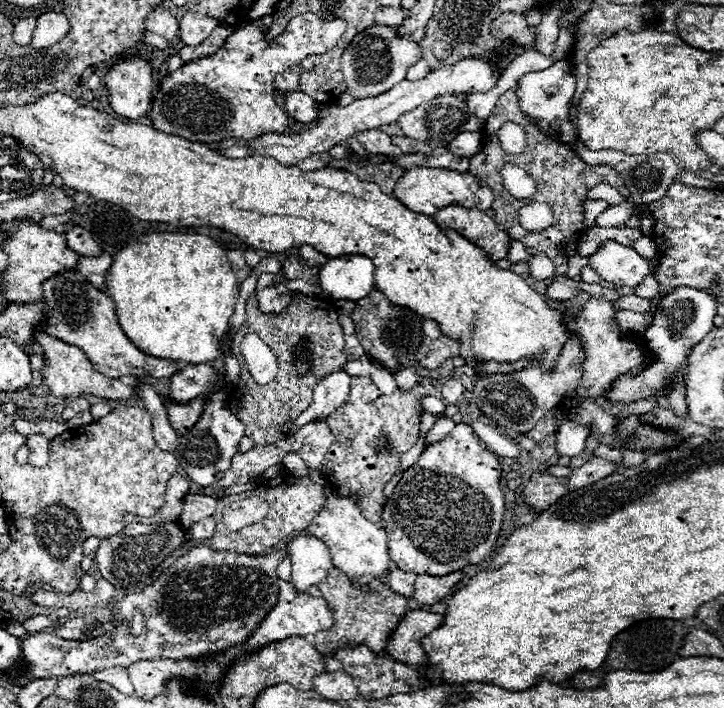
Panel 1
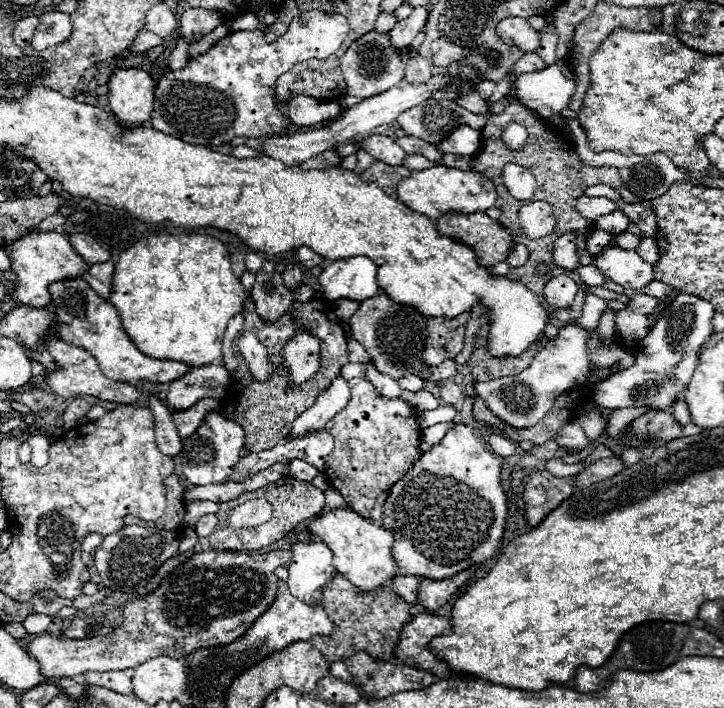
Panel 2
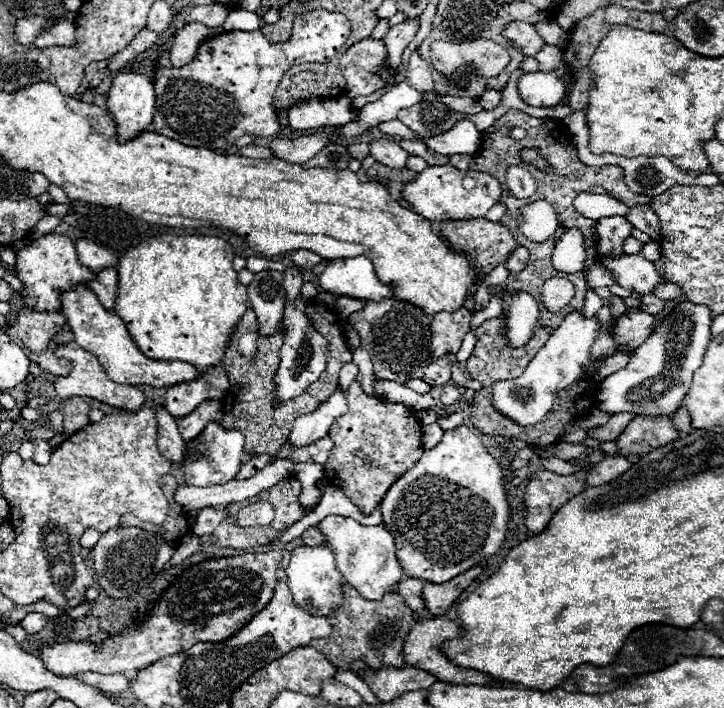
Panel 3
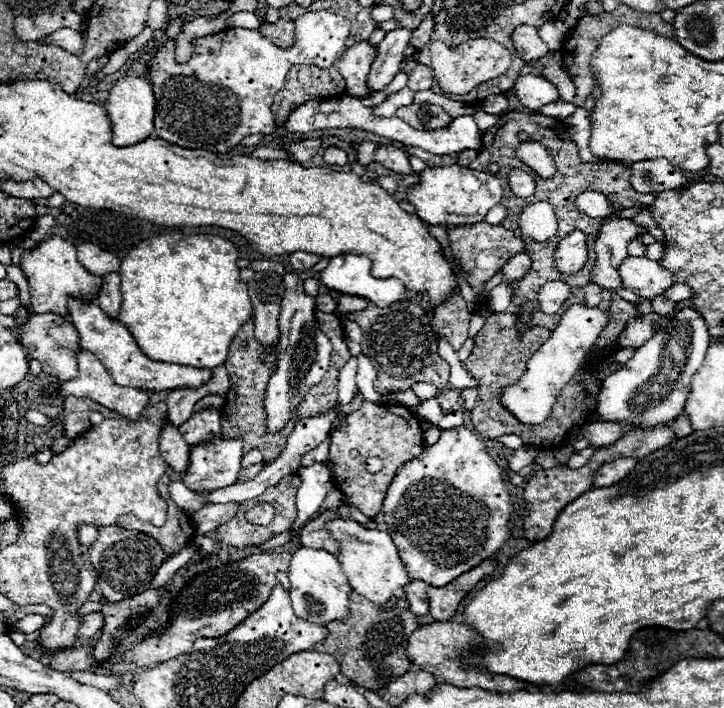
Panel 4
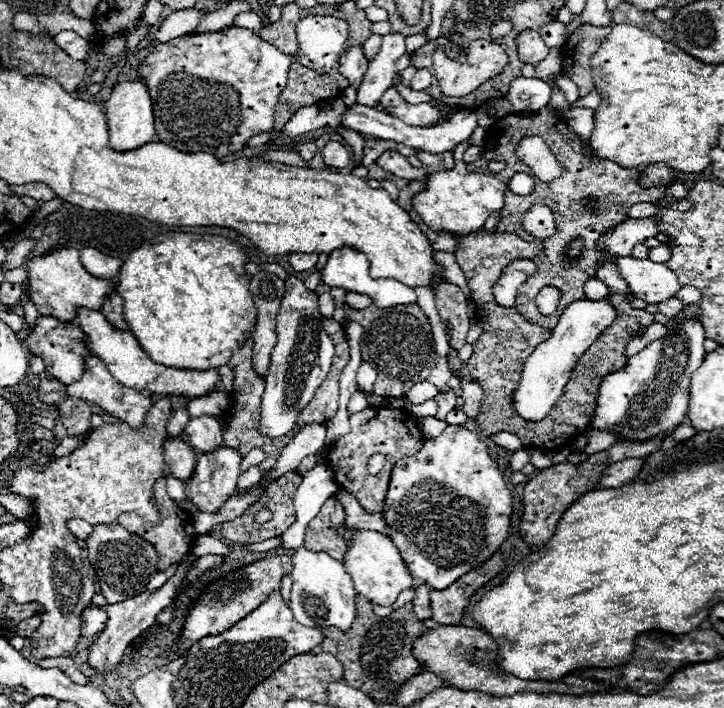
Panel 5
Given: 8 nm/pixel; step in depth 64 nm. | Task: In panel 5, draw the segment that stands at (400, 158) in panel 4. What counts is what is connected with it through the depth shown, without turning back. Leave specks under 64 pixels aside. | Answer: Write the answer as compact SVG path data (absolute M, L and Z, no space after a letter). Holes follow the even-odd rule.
M386 150L380 154L380 158L376 160L376 164L380 164L386 172L392 172L400 178L406 180L424 180L426 178L426 168L414 168L408 164L406 156L402 156L396 150Z

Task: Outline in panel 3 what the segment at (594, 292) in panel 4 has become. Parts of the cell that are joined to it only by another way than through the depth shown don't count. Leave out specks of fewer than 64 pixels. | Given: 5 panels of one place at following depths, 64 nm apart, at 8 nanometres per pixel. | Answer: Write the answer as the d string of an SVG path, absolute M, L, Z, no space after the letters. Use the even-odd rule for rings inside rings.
M588 288L588 292L586 292L586 302L584 302L584 308L582 308L582 314L584 314L586 318L592 318L592 316L598 314L600 308L602 308L602 298L600 298L592 288Z

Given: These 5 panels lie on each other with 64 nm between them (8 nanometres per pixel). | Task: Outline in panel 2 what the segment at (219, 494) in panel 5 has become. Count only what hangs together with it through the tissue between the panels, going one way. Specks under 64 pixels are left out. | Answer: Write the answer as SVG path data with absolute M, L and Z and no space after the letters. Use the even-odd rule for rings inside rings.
M208 412L206 420L202 422L202 426L190 434L188 438L182 438L182 452L178 454L178 464L180 470L184 474L184 478L194 484L194 486L206 486L206 484L222 484L228 480L228 476L234 472L234 464L240 458L240 448L244 446L244 430L240 424L236 424L234 420L228 420L222 412Z

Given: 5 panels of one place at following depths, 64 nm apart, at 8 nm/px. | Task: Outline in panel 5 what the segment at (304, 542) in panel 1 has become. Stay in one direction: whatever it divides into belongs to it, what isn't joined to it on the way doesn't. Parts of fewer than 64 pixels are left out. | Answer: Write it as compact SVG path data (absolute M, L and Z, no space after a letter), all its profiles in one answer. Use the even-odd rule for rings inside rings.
M302 546L292 556L290 578L292 578L290 608L300 624L306 624L310 628L336 626L340 630L348 630L352 626L356 612L354 604L356 592L350 574L344 570L342 562L338 562L326 552L312 552Z

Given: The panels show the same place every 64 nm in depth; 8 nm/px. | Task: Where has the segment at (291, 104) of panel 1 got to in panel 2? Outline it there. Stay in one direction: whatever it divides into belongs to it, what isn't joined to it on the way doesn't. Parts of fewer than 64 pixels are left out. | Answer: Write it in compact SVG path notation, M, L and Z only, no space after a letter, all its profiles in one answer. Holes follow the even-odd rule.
M294 96L288 100L288 118L298 126L314 126L326 120L336 120L342 114L338 102L320 102L310 96Z

